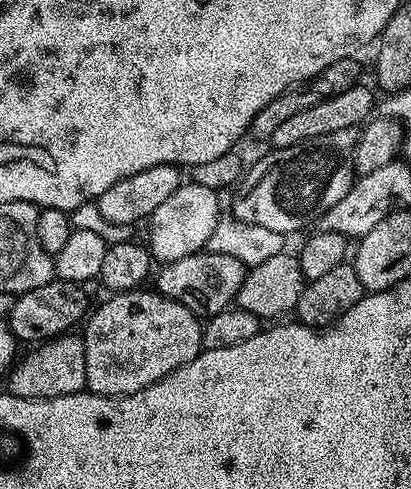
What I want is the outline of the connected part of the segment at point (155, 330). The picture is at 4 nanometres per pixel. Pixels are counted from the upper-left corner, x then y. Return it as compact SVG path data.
M155 289L122 291L92 308L84 324L85 385L94 395L134 395L200 355L202 320Z

